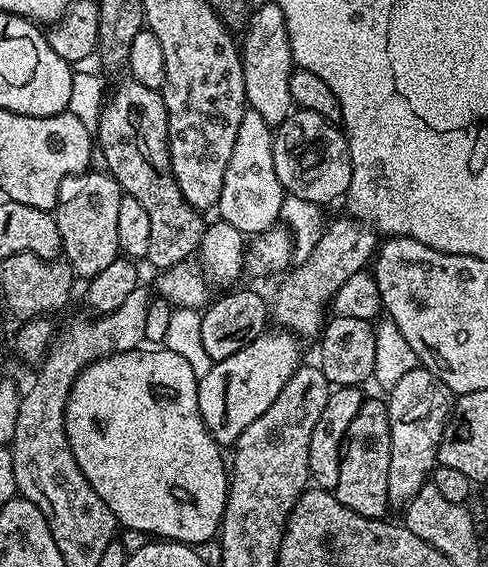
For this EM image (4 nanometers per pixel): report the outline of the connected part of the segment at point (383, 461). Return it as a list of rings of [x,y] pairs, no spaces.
[[[365,398],[358,413],[350,421],[350,429],[344,434],[340,457],[338,485],[334,492],[346,509],[354,509],[362,517],[383,519],[389,510],[388,478],[390,477],[390,417],[388,404],[383,398]]]

